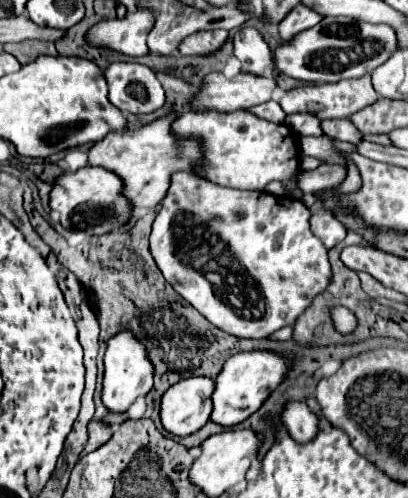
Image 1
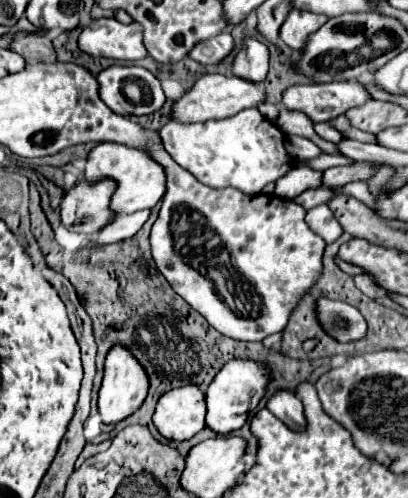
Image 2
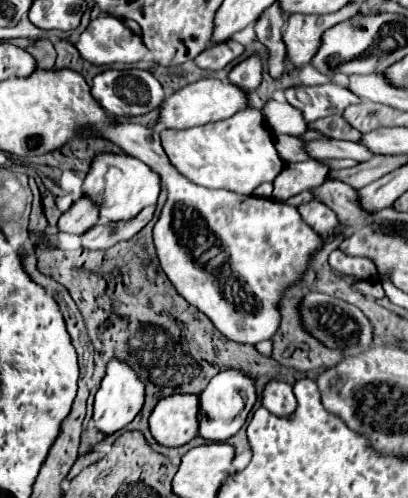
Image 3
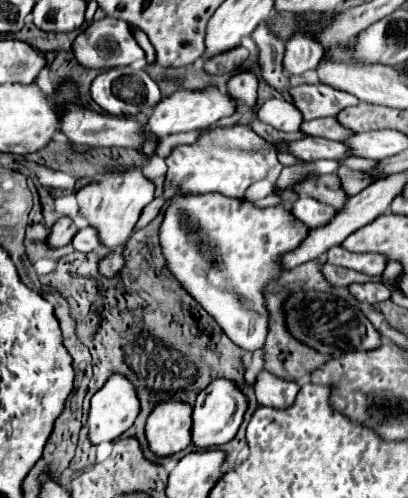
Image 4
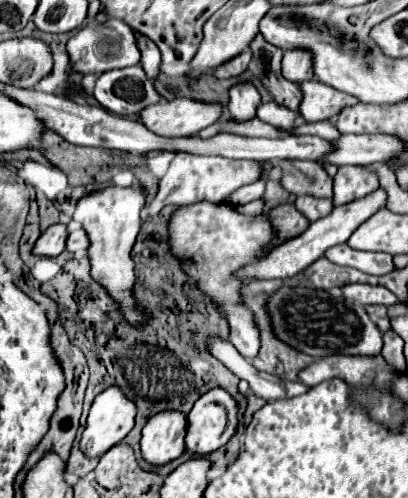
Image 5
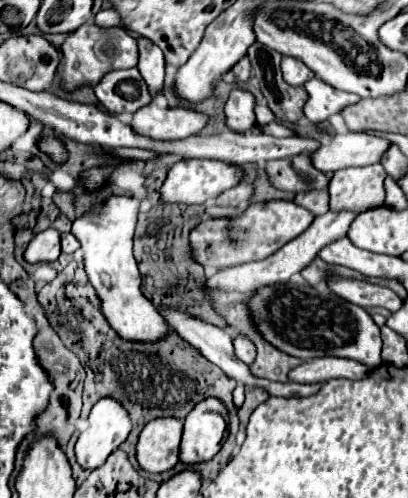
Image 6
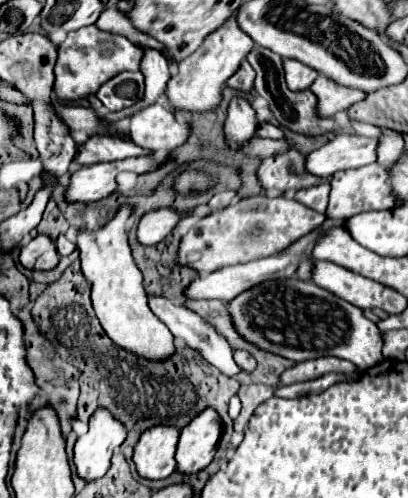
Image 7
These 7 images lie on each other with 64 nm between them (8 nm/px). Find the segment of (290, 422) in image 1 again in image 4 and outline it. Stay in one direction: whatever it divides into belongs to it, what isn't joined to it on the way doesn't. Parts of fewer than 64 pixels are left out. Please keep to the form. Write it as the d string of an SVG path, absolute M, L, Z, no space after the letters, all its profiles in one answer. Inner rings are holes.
M260 370L256 376L256 382L254 382L254 392L256 392L258 402L262 406L272 406L272 408L292 406L298 390L300 390L298 382L276 378L274 374L270 374L266 370Z

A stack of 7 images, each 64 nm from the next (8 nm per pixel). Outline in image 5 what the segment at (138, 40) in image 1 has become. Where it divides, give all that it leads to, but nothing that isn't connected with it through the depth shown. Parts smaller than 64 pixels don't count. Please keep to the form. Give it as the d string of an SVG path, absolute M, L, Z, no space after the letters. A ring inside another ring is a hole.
M110 18L104 24L80 28L68 40L66 50L68 50L68 56L70 56L70 70L78 76L86 76L86 74L100 76L102 72L108 72L108 70L114 70L114 68L136 66L140 62L140 52L136 48L136 40L134 40L132 30L116 18Z

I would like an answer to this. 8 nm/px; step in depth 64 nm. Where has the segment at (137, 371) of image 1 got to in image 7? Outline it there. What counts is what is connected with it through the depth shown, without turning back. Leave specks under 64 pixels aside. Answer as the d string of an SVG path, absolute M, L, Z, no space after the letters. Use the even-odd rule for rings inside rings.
M96 410L90 418L90 428L76 440L74 464L84 482L102 478L110 468L114 450L124 442L128 430L108 410Z

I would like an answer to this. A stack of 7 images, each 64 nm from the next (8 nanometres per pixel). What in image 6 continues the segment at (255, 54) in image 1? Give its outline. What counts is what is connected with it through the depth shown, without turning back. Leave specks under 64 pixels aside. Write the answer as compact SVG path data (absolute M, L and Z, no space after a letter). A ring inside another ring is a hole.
M232 90L226 102L226 126L234 132L248 132L256 126L254 96L244 90Z

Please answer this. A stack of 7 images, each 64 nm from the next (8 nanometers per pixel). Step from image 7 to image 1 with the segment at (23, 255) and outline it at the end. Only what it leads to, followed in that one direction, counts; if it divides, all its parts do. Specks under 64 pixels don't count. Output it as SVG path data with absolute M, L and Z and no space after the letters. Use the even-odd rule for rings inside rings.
M82 168L58 178L50 194L50 208L60 212L60 222L66 230L84 230L94 236L110 234L124 226L130 218L130 204L122 196L122 180L104 168Z

